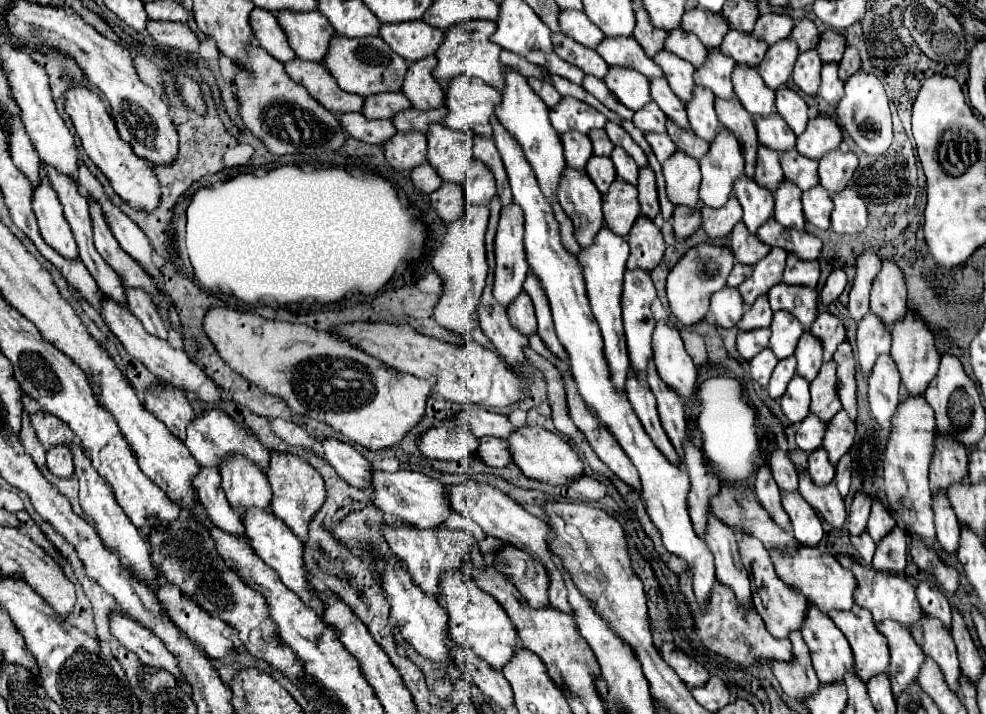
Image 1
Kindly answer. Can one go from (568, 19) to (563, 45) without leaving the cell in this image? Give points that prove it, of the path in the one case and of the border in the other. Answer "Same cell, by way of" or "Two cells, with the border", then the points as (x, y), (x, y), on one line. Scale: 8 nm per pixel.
Two cells, with the border (561, 33), (570, 36), (571, 38), (573, 38), (573, 40), (579, 42), (579, 44), (587, 46), (587, 48), (596, 49)

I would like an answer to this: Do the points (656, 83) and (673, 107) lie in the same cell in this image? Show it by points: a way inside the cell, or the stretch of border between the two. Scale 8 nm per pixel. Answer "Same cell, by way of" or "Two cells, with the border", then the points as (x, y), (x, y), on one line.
Same cell, by way of (669, 94)

